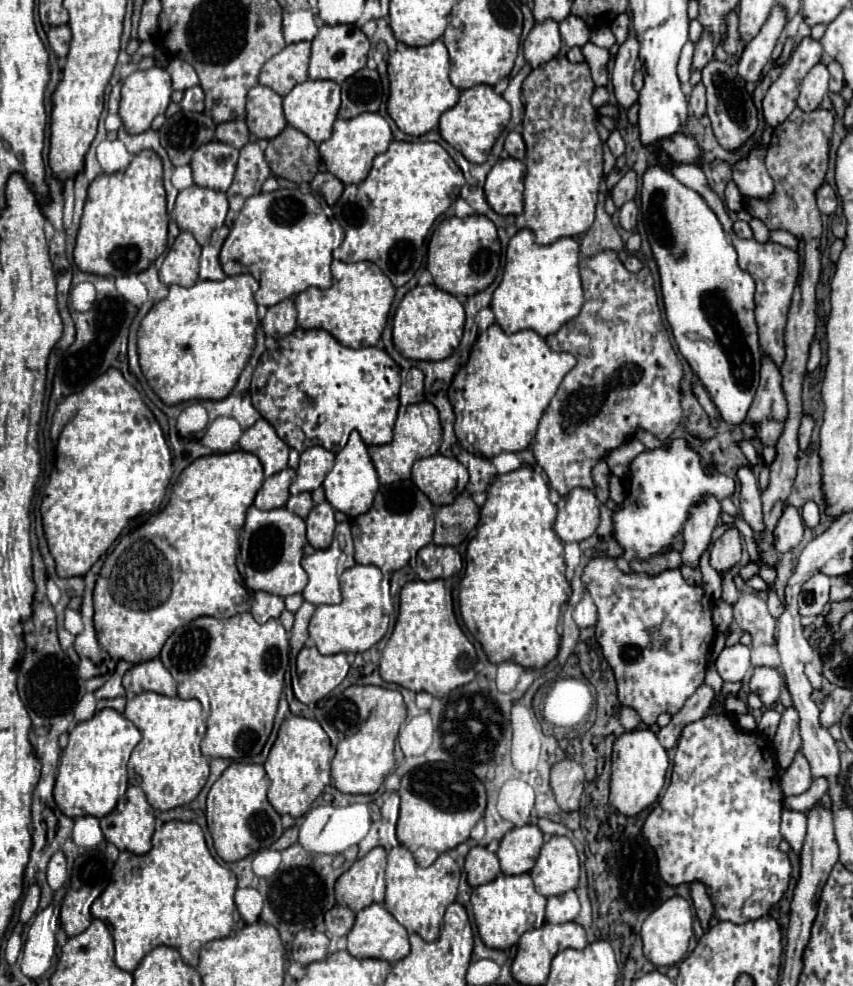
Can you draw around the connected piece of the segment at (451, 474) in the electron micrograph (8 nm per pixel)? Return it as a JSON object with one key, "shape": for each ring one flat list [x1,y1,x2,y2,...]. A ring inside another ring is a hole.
{"shape":[[442,454,422,458,412,468,414,484,430,498,432,504,450,504,468,484,468,470,456,460]]}

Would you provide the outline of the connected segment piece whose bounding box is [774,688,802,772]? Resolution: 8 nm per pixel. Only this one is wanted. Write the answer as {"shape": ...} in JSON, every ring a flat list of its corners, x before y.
{"shape":[[786,688,780,694,780,702,786,706,786,710,782,712,782,720,780,720,776,738,774,738,774,758,776,758,778,770,782,772,790,766,790,760,800,750,802,738,800,738,800,730,798,730,798,712,792,706,792,698]]}

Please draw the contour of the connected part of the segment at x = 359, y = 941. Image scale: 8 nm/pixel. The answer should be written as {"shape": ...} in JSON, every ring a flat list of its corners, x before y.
{"shape":[[370,904,368,908,364,908,356,914,356,922,348,934,348,952,360,960,378,958,378,960,386,960,386,962,394,964,394,962,406,958,410,952,408,932,404,930,404,926,400,926,396,922,396,918,382,904]]}

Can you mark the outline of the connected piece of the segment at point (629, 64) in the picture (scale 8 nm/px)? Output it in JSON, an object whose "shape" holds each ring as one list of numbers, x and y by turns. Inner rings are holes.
{"shape":[[630,30,626,42,620,44,618,54,614,56,612,84,614,84,614,94,618,98,618,104,624,110,638,100,638,92,632,88,632,74,634,74,634,64,638,60,638,50,640,50,640,42,634,30]]}

